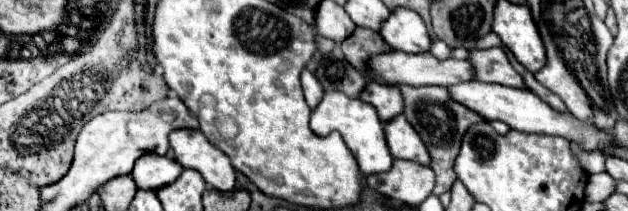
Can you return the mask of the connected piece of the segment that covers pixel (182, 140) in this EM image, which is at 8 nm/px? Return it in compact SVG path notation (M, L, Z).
M174 130L170 134L170 146L176 152L176 162L184 168L194 168L202 174L208 188L218 192L236 190L236 170L230 158L198 130Z

